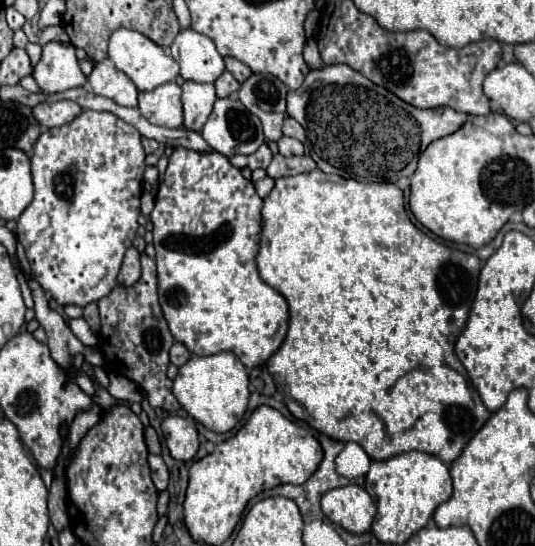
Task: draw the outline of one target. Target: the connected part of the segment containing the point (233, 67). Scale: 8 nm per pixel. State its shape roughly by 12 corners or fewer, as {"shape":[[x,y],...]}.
{"shape":[[225,57],[225,67],[239,83],[251,75],[249,67],[233,57]]}

